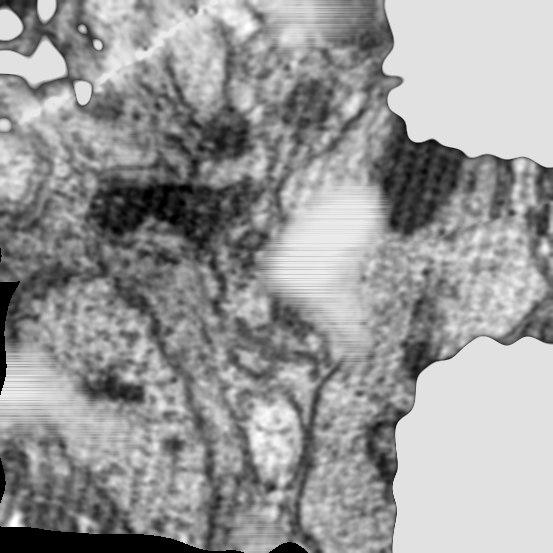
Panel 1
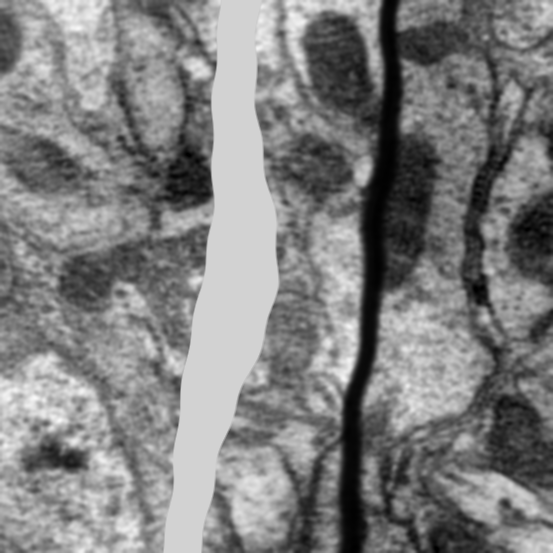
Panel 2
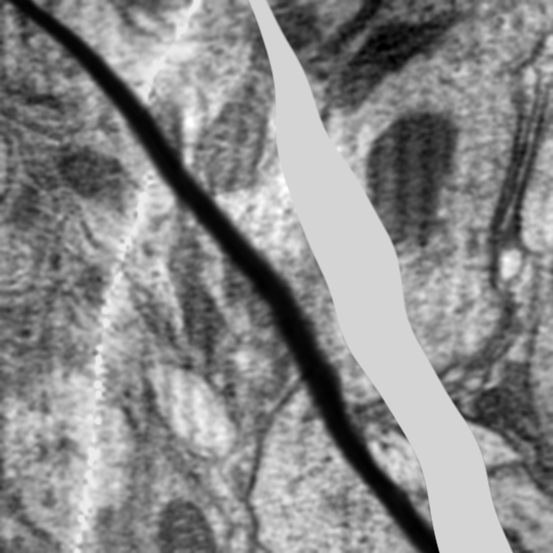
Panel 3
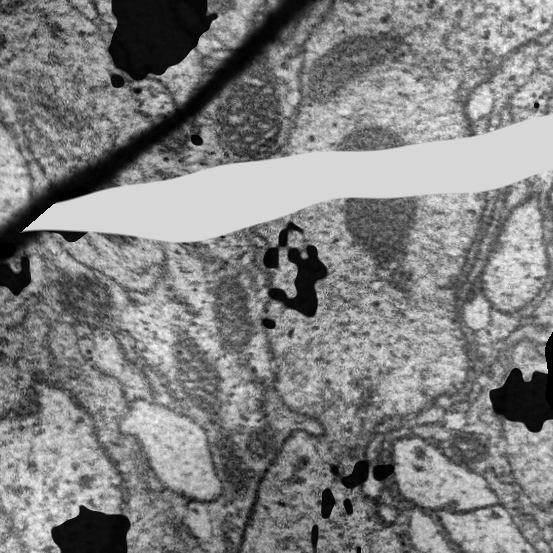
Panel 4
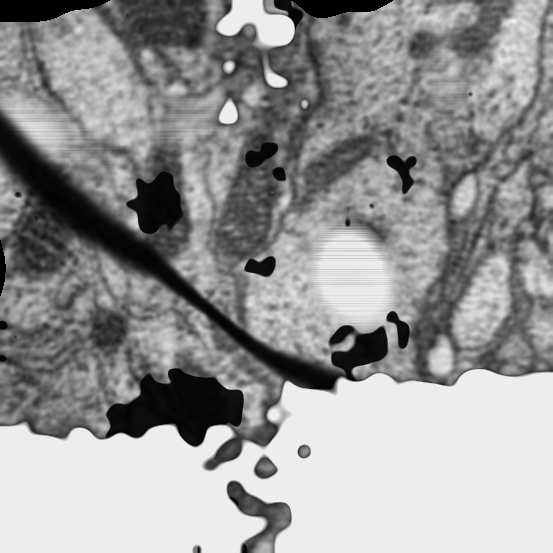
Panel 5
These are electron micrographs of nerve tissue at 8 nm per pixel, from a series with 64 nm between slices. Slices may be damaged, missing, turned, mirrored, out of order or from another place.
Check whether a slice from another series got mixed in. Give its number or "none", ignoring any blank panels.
none

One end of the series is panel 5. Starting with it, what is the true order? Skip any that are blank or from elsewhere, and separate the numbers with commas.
5, 4, 3, 2, 1

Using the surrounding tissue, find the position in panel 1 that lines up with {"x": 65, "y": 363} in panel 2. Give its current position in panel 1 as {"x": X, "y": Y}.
{"x": 112, "y": 294}

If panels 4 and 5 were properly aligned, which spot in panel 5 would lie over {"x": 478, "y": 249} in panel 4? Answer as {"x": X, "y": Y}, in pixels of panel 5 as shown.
{"x": 443, "y": 290}

